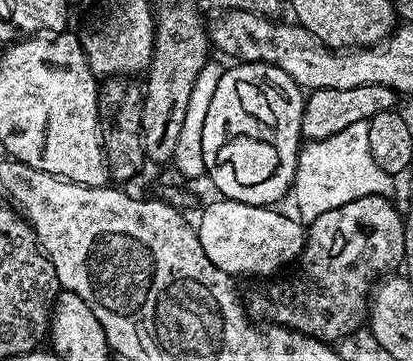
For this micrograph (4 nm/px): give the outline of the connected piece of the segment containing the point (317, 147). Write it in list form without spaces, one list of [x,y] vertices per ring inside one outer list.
[[[356,121],[356,125],[348,125],[348,129],[340,129],[327,139],[315,139],[307,142],[298,152],[298,168],[294,174],[292,200],[298,206],[297,214],[303,220],[309,221],[320,217],[320,213],[328,213],[328,209],[340,209],[348,201],[356,201],[360,197],[369,195],[393,196],[395,193],[391,182],[392,177],[372,161],[372,149],[368,149],[368,122]]]

